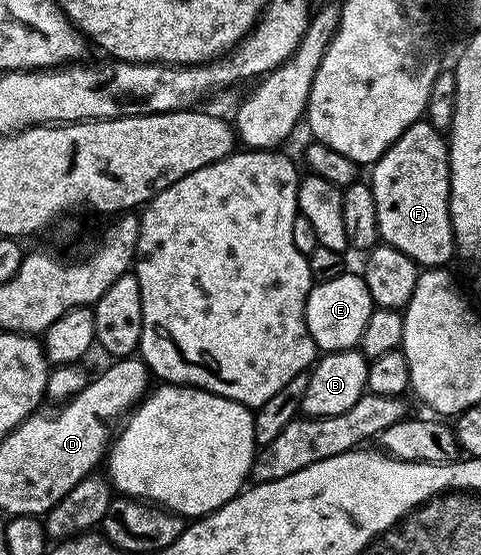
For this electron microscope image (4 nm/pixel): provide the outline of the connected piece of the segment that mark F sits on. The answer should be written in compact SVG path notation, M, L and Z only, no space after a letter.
M426 120L413 123L370 167L369 185L377 208L379 237L384 243L409 256L420 267L443 268L455 253L455 233L451 230L449 196L451 195L451 156L449 142Z

